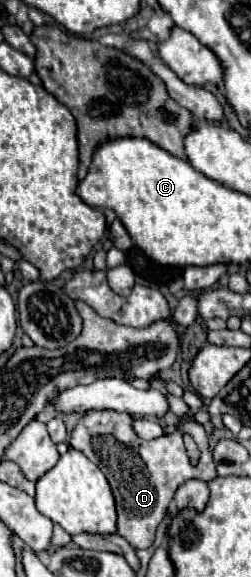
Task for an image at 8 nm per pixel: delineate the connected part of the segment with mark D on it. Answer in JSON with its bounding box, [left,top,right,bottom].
[69,410,217,548]

